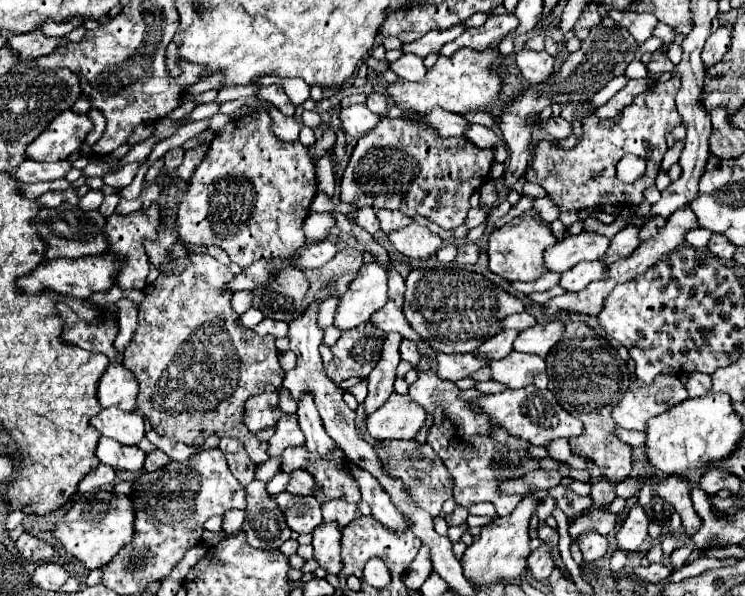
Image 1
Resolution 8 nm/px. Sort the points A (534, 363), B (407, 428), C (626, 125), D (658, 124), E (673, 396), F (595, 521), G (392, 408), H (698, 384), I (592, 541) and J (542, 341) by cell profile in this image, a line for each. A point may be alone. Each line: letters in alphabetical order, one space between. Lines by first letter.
A
B G
C D
E
F
H
I
J

